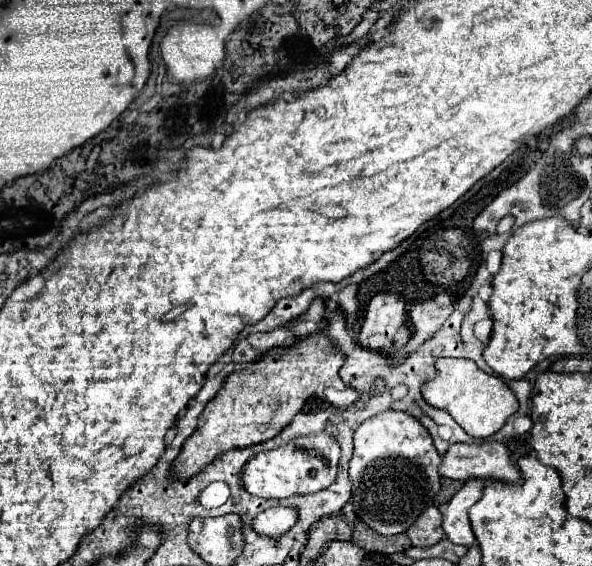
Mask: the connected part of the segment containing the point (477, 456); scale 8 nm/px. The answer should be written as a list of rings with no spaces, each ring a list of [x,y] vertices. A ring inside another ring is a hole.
[[[484,441],[480,445],[454,443],[446,451],[440,475],[456,481],[468,479],[498,479],[498,481],[518,481],[520,473],[510,463],[508,449],[498,441]]]

